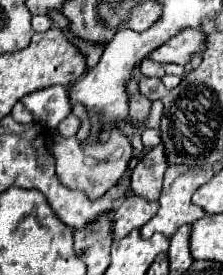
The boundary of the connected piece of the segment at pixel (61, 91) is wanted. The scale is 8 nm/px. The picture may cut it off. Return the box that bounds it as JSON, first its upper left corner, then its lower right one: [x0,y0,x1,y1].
[21,85,71,129]

